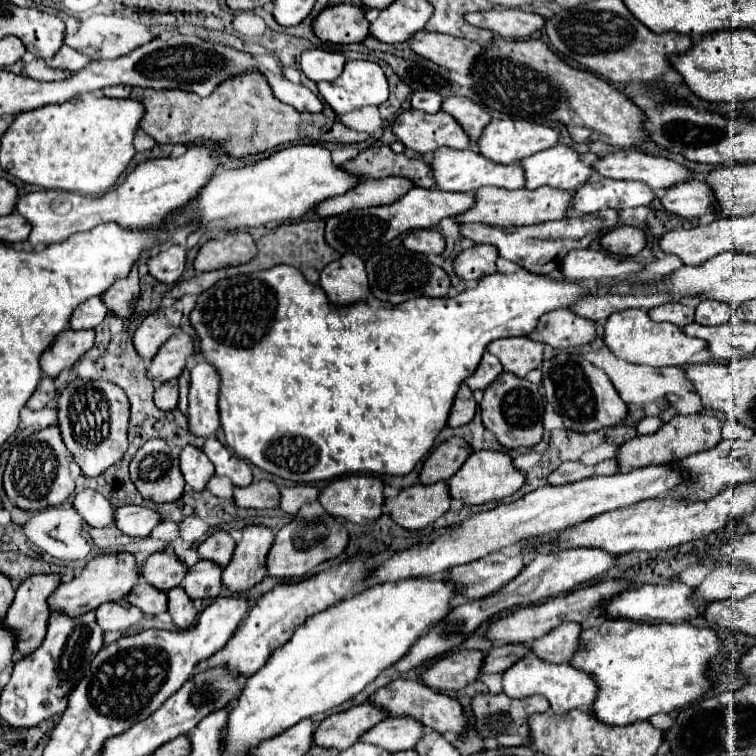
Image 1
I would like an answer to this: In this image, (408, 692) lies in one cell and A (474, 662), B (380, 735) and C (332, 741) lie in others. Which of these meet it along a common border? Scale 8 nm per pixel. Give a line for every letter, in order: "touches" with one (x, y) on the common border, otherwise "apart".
A: touches (429, 686)
B: touches (409, 715)
C: touches (380, 706)

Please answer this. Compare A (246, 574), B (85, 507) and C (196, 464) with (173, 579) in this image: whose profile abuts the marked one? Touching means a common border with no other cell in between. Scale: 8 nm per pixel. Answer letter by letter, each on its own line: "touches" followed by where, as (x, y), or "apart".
A: apart
B: apart
C: apart

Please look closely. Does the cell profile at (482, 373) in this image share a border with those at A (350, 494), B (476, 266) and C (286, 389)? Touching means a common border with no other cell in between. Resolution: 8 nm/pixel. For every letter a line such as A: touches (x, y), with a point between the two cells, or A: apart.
A: apart
B: apart
C: touches (476, 367)

